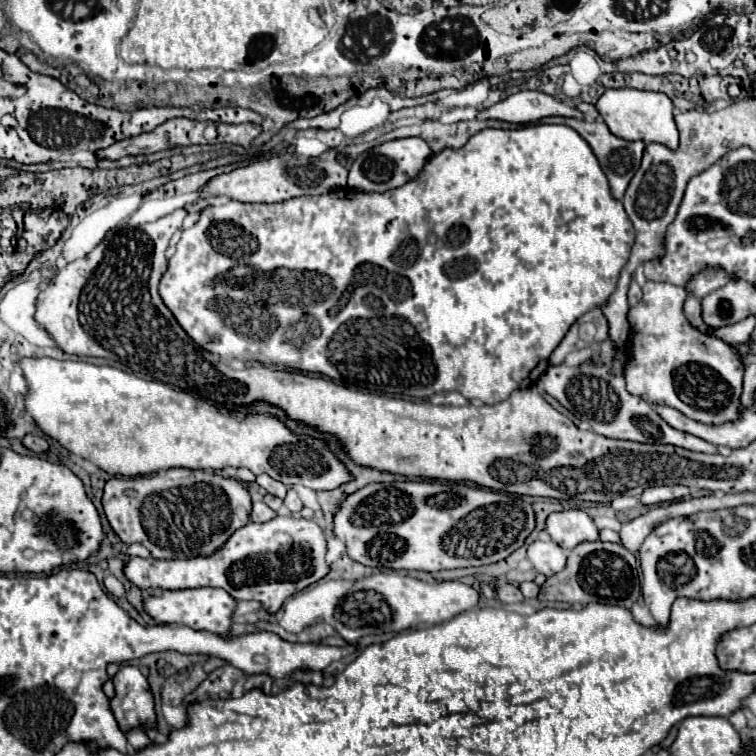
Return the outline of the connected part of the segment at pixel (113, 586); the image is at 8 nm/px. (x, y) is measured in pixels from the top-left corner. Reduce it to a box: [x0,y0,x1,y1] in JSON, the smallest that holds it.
[103,575,125,597]

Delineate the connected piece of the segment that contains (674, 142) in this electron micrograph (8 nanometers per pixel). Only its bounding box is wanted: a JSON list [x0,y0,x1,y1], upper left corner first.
[597,89,679,149]

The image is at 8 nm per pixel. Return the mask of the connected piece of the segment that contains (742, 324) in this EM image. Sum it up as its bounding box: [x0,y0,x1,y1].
[713,317,755,347]

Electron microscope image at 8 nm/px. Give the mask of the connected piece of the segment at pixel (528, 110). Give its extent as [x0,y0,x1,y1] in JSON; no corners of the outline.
[479,91,583,123]

